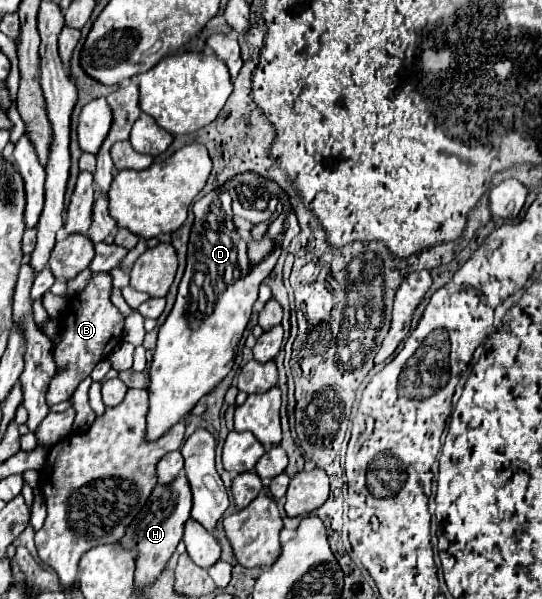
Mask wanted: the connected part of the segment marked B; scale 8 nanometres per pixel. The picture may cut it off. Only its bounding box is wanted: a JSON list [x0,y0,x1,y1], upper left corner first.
[46,273,124,407]

